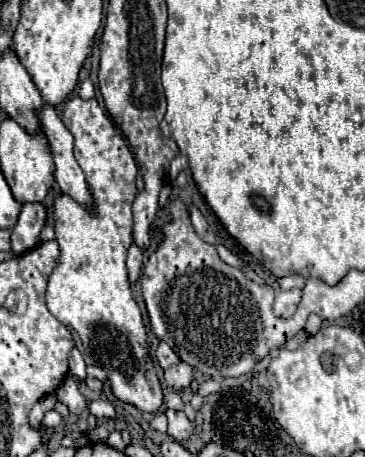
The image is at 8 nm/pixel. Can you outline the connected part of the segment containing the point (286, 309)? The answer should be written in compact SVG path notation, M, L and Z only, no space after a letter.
M289 289L289 291L279 291L275 295L273 311L277 317L291 317L301 301L301 289Z

